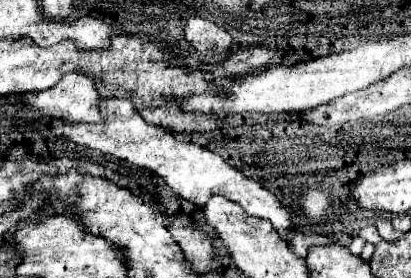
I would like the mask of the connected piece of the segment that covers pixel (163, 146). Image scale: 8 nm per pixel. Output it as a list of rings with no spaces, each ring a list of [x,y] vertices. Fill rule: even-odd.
[[[104,99],[100,103],[102,113],[106,115],[104,123],[64,123],[58,121],[54,135],[64,135],[70,141],[90,147],[90,149],[98,149],[104,155],[128,161],[136,167],[144,167],[154,171],[158,177],[162,177],[168,187],[172,191],[176,191],[182,199],[188,199],[190,203],[202,207],[206,203],[206,199],[210,199],[210,195],[218,193],[238,205],[242,205],[250,215],[256,215],[260,219],[268,219],[274,229],[286,237],[286,231],[290,229],[290,211],[286,207],[280,205],[280,201],[268,191],[264,189],[258,181],[244,177],[238,169],[230,167],[220,155],[212,153],[206,147],[194,145],[194,143],[182,143],[176,141],[176,137],[158,127],[158,125],[150,125],[146,123],[140,115],[136,115],[136,107],[132,105],[130,99]]]

